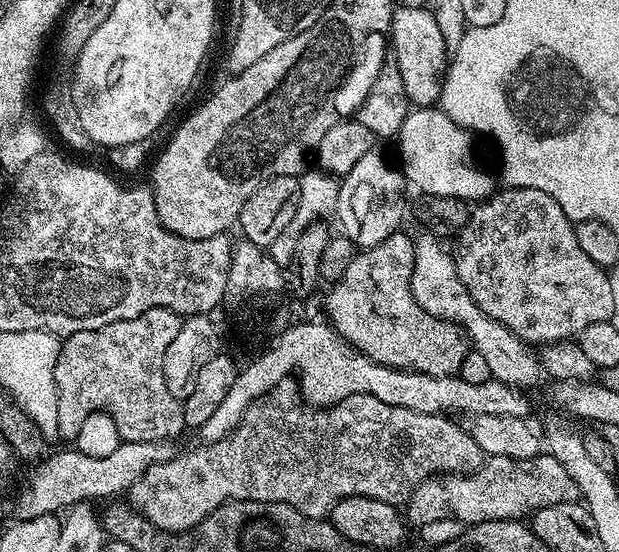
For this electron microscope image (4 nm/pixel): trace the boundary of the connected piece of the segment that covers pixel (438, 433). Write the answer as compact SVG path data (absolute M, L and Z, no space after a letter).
M280 384L267 395L266 398L247 407L243 421L228 438L222 438L216 442L199 444L196 450L187 450L176 453L168 462L154 462L140 478L131 485L129 491L130 505L139 513L145 515L153 525L162 530L178 532L193 528L205 516L213 513L218 506L224 506L229 501L233 502L284 502L293 508L297 508L305 516L310 518L327 518L331 507L349 496L369 496L373 500L381 500L392 504L402 503L411 497L413 491L427 478L434 478L445 474L473 474L482 468L485 455L481 448L477 448L477 440L469 436L469 432L459 423L442 414L422 414L413 412L409 408L397 408L393 404L385 404L385 400L377 400L377 396L368 394L354 394L345 400L341 400L336 406L326 408L312 408L301 401L294 385Z

